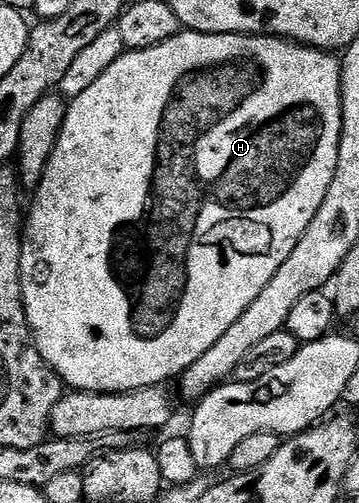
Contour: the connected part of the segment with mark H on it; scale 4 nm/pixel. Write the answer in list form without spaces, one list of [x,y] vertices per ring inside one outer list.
[[[181,31],[173,39],[157,47],[125,51],[119,56],[117,63],[113,63],[113,67],[109,67],[109,71],[105,71],[105,75],[97,79],[97,83],[92,83],[85,91],[81,91],[79,97],[70,98],[59,138],[53,147],[53,155],[45,167],[43,178],[38,185],[34,186],[35,198],[31,201],[31,209],[29,205],[25,213],[21,251],[21,291],[27,312],[27,322],[31,324],[33,344],[41,359],[45,359],[47,366],[60,377],[64,386],[84,393],[128,393],[134,389],[148,389],[151,385],[162,386],[167,383],[163,381],[169,380],[170,377],[178,378],[189,366],[197,363],[197,359],[201,359],[201,355],[205,355],[205,351],[209,351],[209,347],[213,347],[213,343],[217,343],[217,339],[221,339],[221,335],[225,335],[225,331],[229,331],[229,327],[233,327],[233,323],[241,319],[245,307],[249,307],[249,303],[253,303],[253,299],[257,299],[257,295],[265,291],[265,283],[269,283],[269,279],[277,275],[277,267],[281,267],[281,263],[285,263],[285,259],[293,255],[293,247],[297,247],[301,235],[305,235],[305,227],[313,223],[313,215],[317,215],[317,207],[321,207],[325,199],[325,191],[329,191],[329,183],[333,183],[333,175],[337,171],[339,140],[343,130],[342,74],[340,58],[334,52],[314,49],[311,45],[297,41],[288,41],[286,37],[272,37],[261,33]]]

